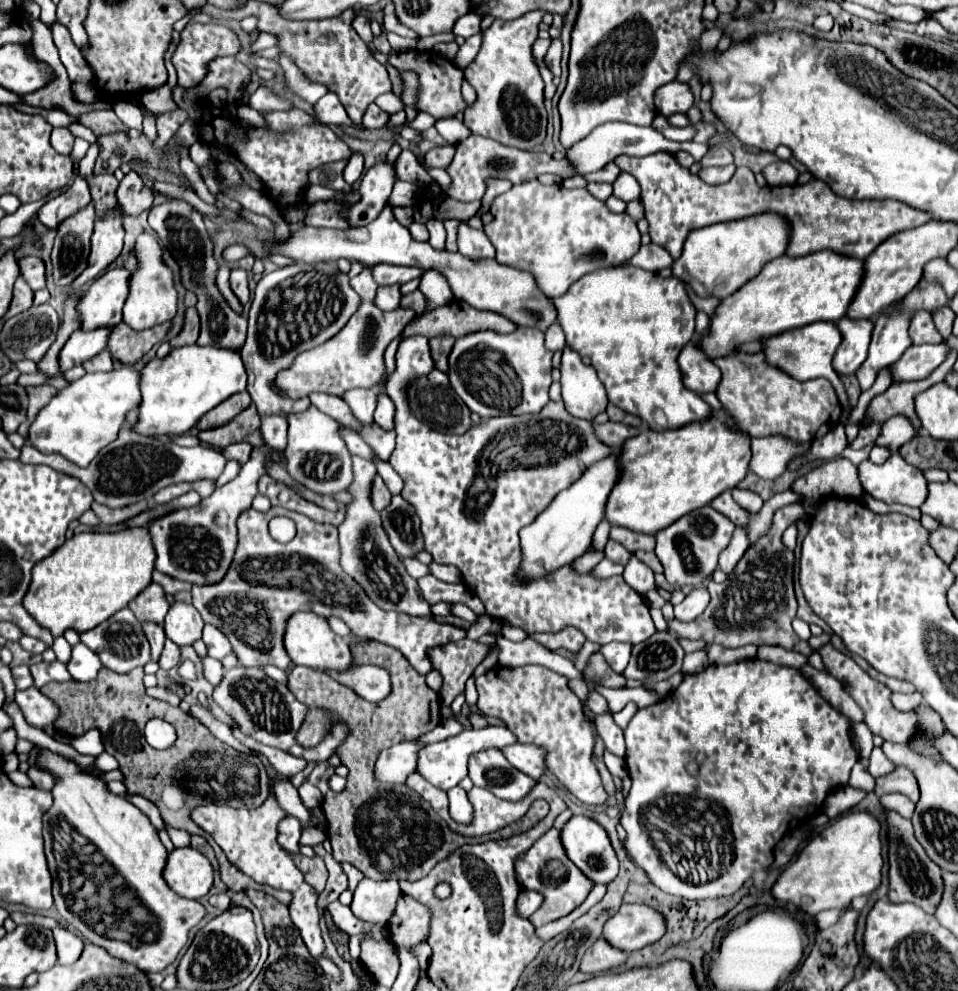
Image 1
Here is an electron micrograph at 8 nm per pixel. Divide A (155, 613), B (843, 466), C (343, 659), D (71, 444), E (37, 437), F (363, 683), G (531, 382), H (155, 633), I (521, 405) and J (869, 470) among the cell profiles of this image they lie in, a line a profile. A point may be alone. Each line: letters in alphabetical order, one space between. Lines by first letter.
A
B
C
D E
F
G I
H
J

